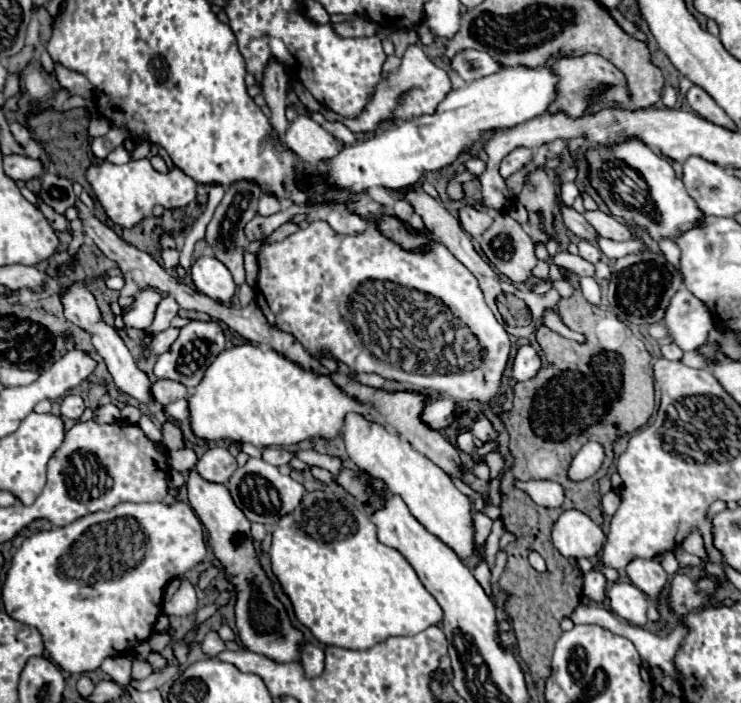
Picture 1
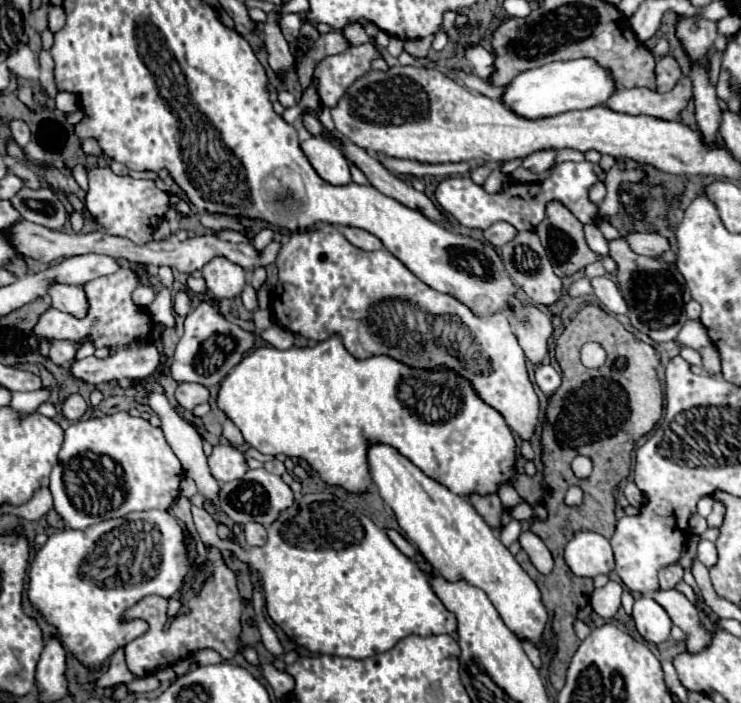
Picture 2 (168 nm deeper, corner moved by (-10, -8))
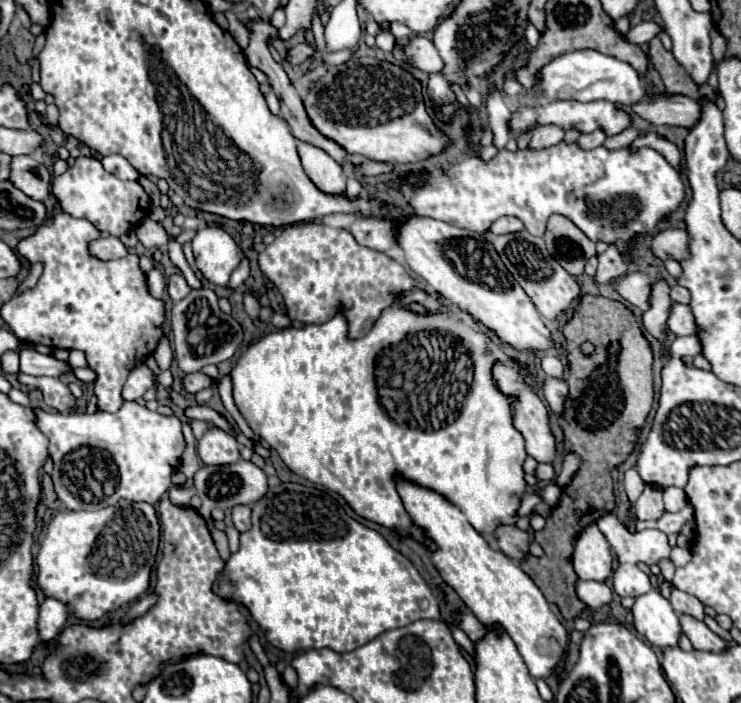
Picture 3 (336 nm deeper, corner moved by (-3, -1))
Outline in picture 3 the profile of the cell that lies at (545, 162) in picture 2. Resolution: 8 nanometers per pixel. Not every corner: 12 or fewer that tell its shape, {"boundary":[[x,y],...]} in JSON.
{"boundary":[[537,127],[529,149],[547,149],[563,139],[559,127]]}

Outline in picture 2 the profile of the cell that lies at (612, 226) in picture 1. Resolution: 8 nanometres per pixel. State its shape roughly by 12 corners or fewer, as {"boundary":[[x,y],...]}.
{"boundary":[[630,232],[626,242],[636,254],[660,260],[670,242],[660,234]]}

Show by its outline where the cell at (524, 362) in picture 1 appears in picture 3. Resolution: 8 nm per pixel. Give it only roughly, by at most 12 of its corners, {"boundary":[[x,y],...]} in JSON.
{"boundary":[[547,377],[543,395],[555,413],[563,411],[565,379]]}

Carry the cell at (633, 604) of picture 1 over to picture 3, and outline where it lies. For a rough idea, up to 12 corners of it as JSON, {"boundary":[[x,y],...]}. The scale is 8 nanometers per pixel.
{"boundary":[[655,589],[637,597],[633,627],[655,647],[677,645],[681,625]]}

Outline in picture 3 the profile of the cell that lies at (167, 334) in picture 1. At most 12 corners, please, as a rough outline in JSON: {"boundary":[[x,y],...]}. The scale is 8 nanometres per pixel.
{"boundary":[[21,351],[27,375],[61,377],[71,373],[69,361],[37,351]]}

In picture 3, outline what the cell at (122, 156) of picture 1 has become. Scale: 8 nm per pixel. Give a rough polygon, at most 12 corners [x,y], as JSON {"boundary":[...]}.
{"boundary":[[121,155],[101,159],[119,179],[137,179],[139,173]]}

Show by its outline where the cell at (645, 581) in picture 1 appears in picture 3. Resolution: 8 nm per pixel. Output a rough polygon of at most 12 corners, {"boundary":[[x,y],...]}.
{"boundary":[[679,615],[683,633],[701,651],[723,651],[725,641],[703,621]]}

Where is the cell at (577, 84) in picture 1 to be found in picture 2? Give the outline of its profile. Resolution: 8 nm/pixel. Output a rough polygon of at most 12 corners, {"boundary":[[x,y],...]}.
{"boundary":[[690,78],[670,92],[618,88],[606,106],[624,114],[678,120]]}

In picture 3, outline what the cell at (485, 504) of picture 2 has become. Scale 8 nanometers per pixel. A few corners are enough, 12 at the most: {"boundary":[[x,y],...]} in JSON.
{"boundary":[[497,525],[493,541],[511,559],[529,553],[529,533]]}

